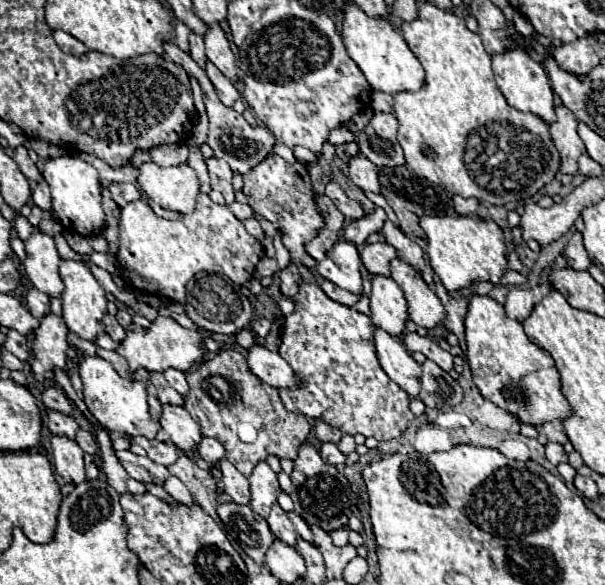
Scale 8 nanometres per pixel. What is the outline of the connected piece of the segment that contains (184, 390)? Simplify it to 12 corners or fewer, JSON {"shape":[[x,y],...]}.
{"shape":[[164,370],[164,378],[182,396],[188,394],[184,372]]}

